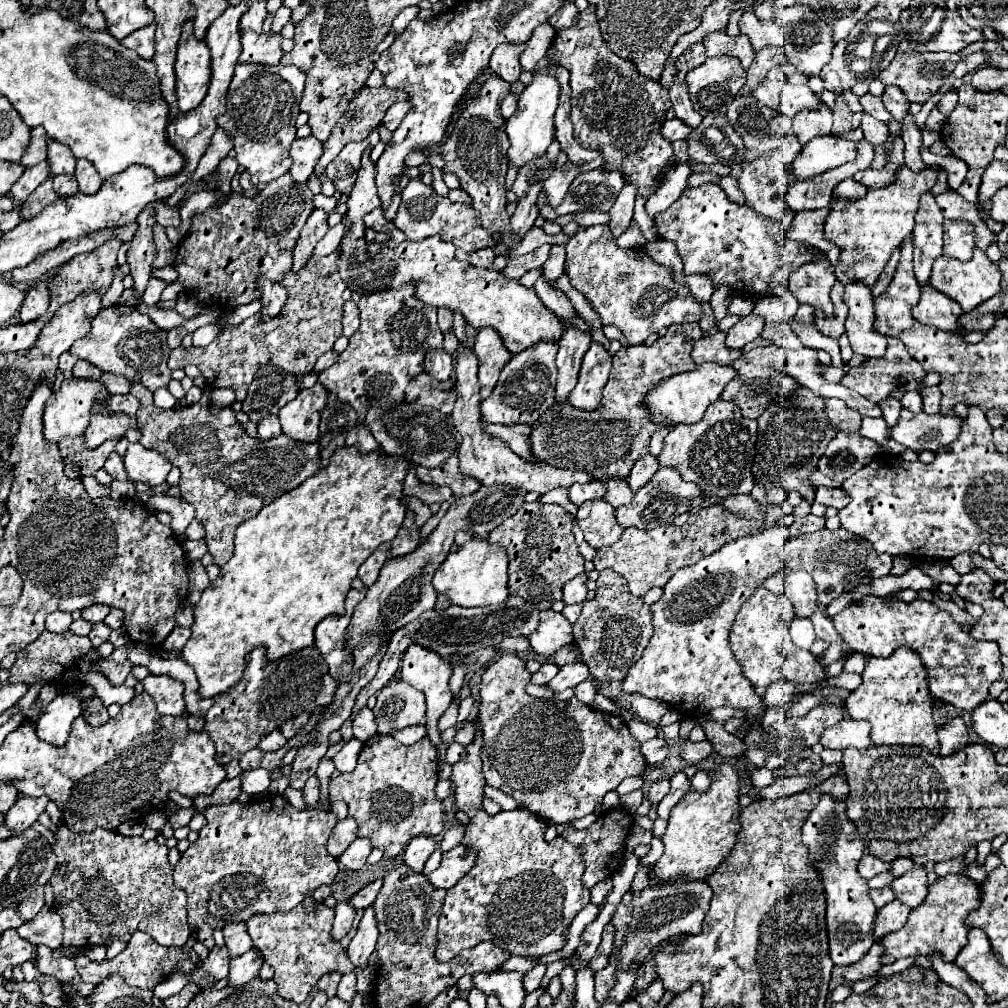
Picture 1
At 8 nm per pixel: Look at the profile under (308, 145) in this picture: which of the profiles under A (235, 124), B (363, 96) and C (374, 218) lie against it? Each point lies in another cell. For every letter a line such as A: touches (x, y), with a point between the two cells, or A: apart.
A: touches (289, 155)
B: touches (319, 157)
C: apart

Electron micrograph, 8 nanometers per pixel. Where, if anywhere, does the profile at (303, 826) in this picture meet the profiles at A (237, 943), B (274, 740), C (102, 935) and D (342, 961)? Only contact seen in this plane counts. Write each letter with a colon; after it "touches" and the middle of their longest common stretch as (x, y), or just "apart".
A: touches (233, 921)
B: apart
C: touches (186, 900)
D: touches (279, 910)

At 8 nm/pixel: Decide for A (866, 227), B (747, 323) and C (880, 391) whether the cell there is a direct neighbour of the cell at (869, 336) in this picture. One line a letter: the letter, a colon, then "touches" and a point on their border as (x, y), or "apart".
A: touches (861, 282)
B: apart
C: touches (875, 358)

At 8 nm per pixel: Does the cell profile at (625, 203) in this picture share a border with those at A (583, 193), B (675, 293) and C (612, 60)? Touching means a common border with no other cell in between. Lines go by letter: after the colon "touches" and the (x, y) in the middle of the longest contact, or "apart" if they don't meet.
A: touches (615, 198)
B: touches (610, 231)
C: touches (635, 187)

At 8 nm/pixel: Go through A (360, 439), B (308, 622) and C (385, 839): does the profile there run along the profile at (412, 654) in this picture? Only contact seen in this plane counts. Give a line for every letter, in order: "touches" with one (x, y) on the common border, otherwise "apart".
A: apart
B: apart
C: touches (434, 748)

